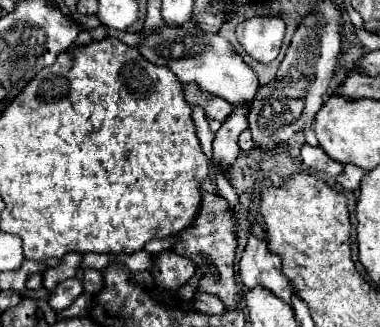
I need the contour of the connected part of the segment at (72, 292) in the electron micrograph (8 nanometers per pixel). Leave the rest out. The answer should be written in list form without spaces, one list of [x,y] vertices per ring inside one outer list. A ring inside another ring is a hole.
[[[67,279],[67,281],[63,281],[63,283],[59,283],[57,287],[55,287],[55,291],[51,293],[51,297],[49,297],[49,307],[53,309],[53,311],[63,311],[63,309],[67,309],[79,295],[83,293],[83,285],[81,285],[81,281],[79,279]]]

